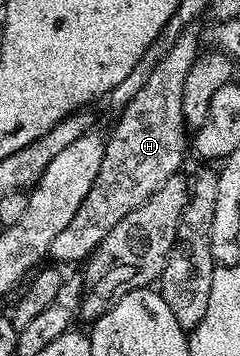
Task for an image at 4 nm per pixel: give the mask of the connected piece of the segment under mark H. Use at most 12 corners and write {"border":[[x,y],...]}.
{"border":[[183,29],[121,106],[92,191],[52,243],[95,247],[181,170],[184,79],[199,53]]}

